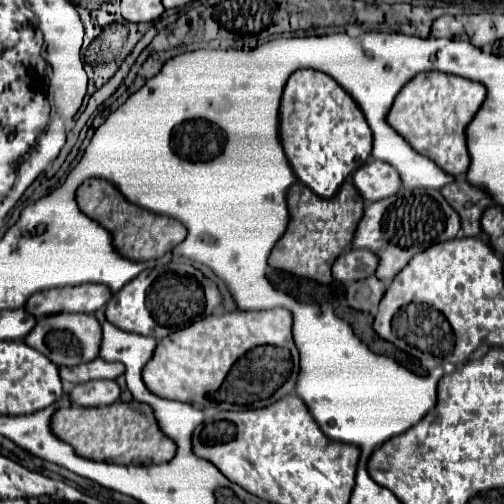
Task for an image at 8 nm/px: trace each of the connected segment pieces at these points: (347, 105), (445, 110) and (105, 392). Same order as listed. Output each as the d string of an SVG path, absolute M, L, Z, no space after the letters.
M298 69L286 81L280 101L280 141L294 175L308 189L312 189L316 195L324 199L332 197L338 191L340 183L348 175L352 175L352 171L362 167L372 151L372 131L360 107L354 103L354 99L348 93L342 91L342 87L332 77L316 69Z
M440 71L418 73L402 87L398 99L394 99L386 121L396 133L400 133L410 143L414 151L432 159L448 175L460 175L466 173L470 167L464 131L466 125L472 121L474 113L480 109L484 97L486 89L476 81Z
M98 379L92 383L74 385L70 391L70 401L78 407L104 407L120 397L120 389L114 381Z

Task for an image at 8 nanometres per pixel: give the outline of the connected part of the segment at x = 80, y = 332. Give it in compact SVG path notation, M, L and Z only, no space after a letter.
M60 313L60 315L48 315L48 317L38 319L36 327L26 335L24 343L30 345L32 349L40 351L42 355L46 355L58 367L74 367L80 363L90 363L92 359L98 357L100 339L102 339L102 329L94 315L88 315L88 313L64 315L64 313Z

